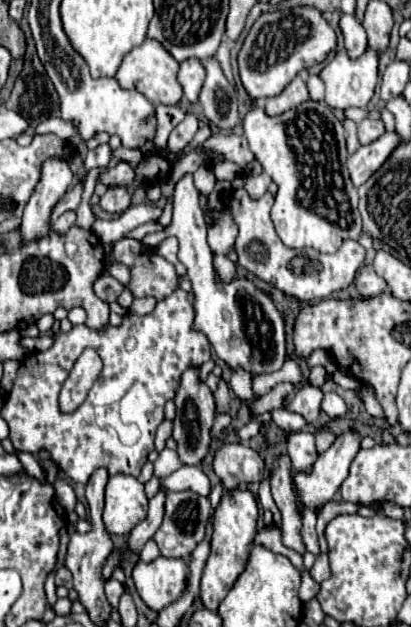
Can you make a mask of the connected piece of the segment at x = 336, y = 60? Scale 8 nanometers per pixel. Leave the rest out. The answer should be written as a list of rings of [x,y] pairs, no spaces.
[[[339,51],[327,67],[321,71],[321,81],[325,83],[325,103],[331,109],[347,111],[349,107],[367,107],[367,103],[373,97],[375,85],[377,85],[377,53],[375,51],[365,51],[357,61],[351,61],[347,51]]]

